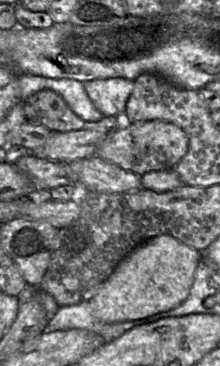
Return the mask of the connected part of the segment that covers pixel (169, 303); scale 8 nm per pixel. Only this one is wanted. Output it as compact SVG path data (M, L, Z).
M170 235L143 242L116 266L89 300L93 316L104 323L119 323L146 318L178 306L189 295L200 257L200 251Z

